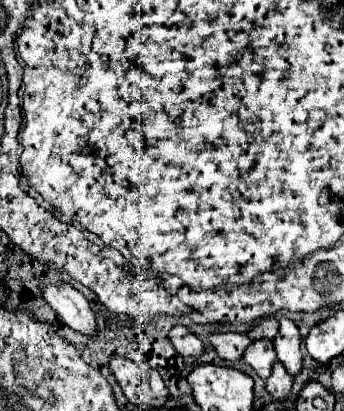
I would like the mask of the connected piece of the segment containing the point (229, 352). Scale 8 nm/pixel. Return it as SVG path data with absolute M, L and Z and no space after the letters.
M211 333L209 343L223 359L239 359L251 339L245 333Z

